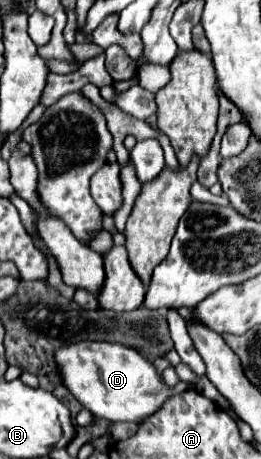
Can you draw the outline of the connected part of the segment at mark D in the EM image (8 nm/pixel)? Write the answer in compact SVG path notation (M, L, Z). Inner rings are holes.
M79 341L57 349L55 361L67 389L99 419L141 423L151 417L151 413L157 413L163 403L175 395L175 389L163 383L161 373L151 361L119 343Z

